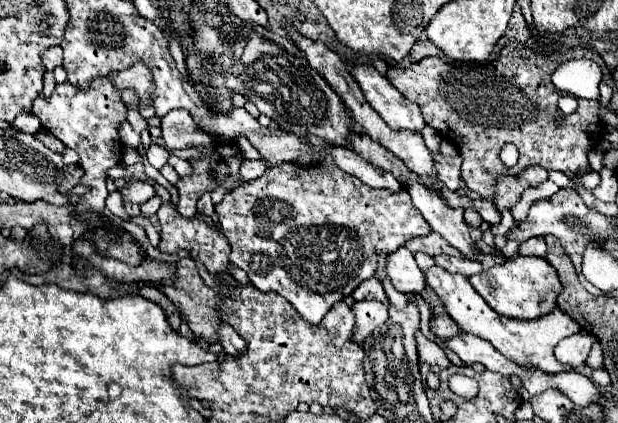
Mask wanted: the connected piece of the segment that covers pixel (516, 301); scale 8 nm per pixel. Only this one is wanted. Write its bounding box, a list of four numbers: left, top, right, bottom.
[469,256,561,320]

